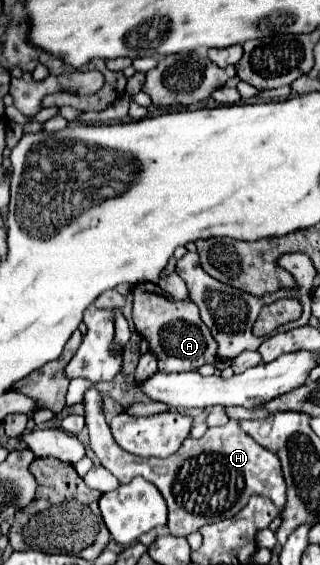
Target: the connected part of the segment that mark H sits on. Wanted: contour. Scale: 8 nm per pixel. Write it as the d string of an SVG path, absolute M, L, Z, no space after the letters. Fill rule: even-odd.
M94 387L86 391L84 407L90 429L90 447L98 455L100 465L116 475L120 483L130 483L138 475L154 483L168 503L168 529L176 537L186 537L202 525L234 517L248 503L252 493L262 493L280 507L286 503L286 483L280 459L258 445L250 435L242 433L236 419L230 419L222 427L210 427L200 439L188 437L180 451L168 459L144 459L116 445L102 415L102 395Z

